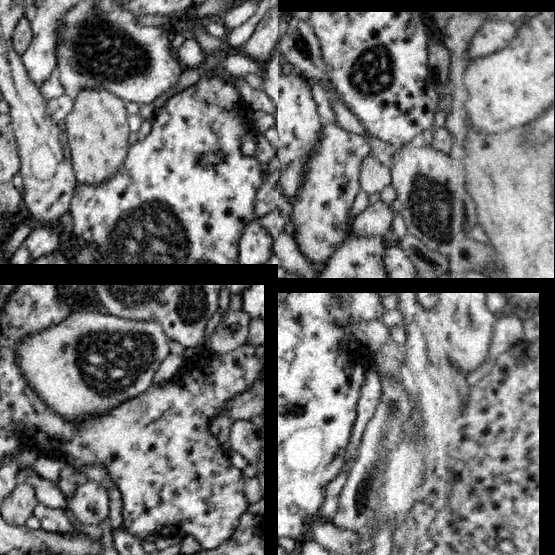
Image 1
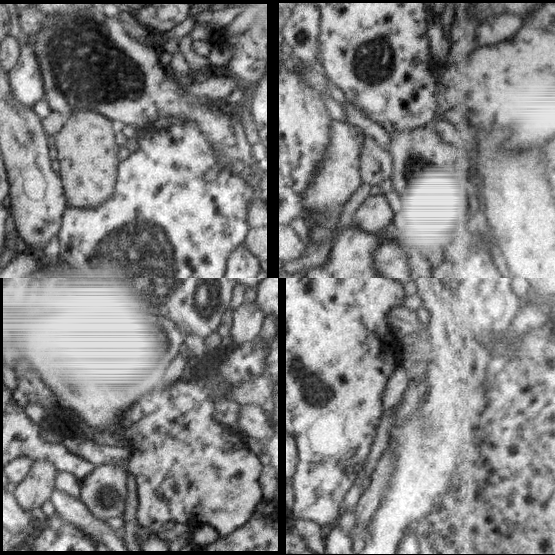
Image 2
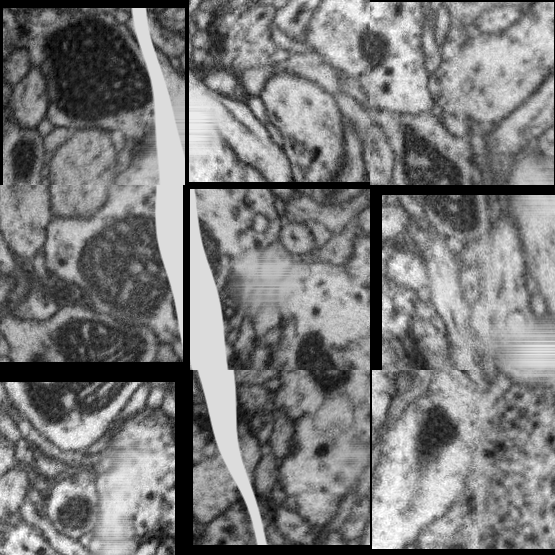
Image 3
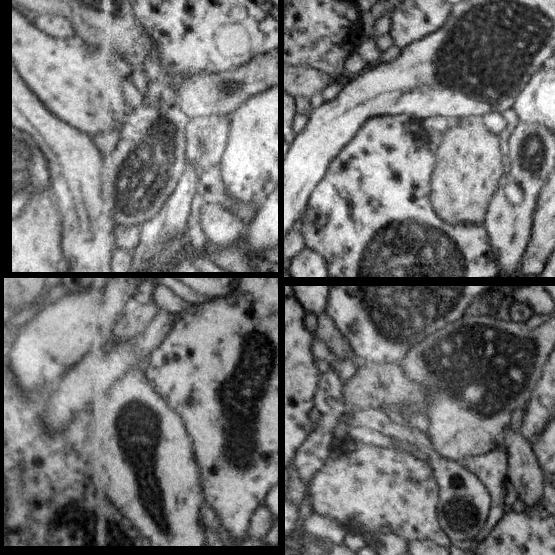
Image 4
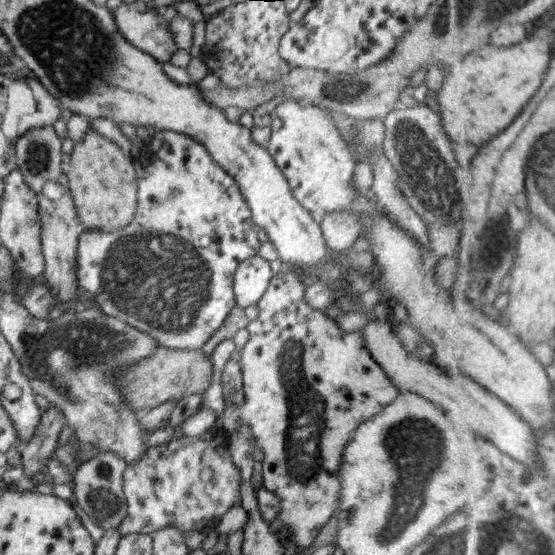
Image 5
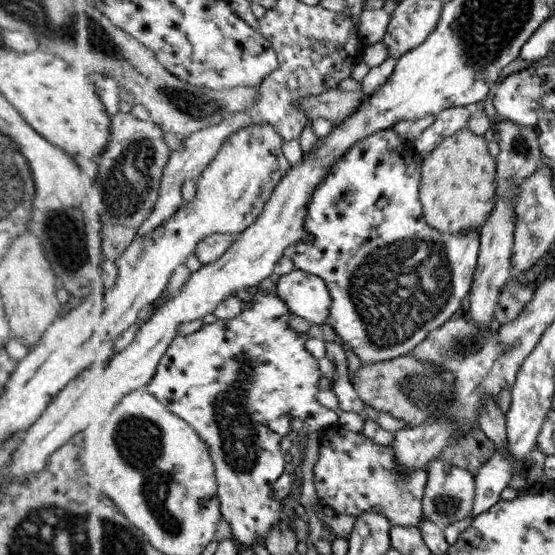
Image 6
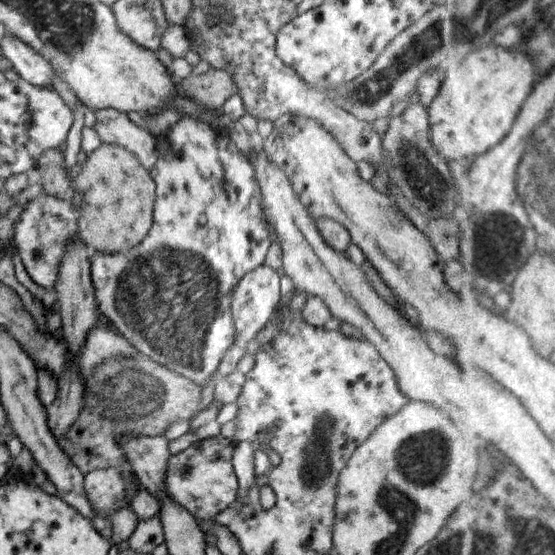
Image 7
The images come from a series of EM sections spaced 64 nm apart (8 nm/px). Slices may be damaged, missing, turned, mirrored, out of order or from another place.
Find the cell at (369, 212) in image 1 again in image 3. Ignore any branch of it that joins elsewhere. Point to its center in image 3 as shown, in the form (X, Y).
(387, 225)

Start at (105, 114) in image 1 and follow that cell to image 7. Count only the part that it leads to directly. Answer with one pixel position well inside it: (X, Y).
(114, 196)

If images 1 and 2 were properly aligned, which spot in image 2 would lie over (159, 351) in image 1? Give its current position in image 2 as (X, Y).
(175, 339)

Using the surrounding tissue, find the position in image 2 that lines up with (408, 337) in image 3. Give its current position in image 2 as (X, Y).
(388, 332)

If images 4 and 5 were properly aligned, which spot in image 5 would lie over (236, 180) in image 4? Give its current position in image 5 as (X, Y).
(333, 179)

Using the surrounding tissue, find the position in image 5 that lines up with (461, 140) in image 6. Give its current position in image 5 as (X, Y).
(95, 149)

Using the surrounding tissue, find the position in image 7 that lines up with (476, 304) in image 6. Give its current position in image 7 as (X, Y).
(83, 309)

